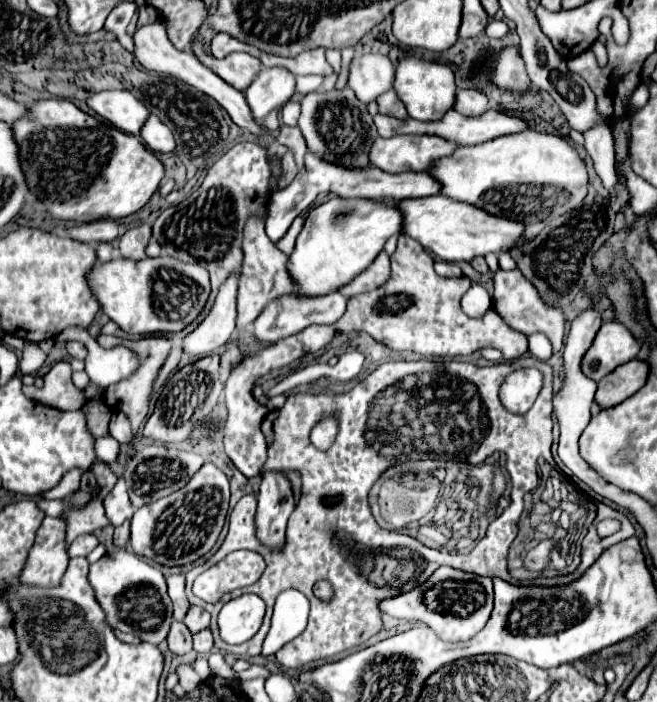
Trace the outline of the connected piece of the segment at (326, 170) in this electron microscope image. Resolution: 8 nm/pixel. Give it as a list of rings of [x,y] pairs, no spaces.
[[[305,153],[305,167],[297,173],[295,181],[287,191],[275,191],[269,199],[269,217],[267,217],[267,235],[271,241],[279,241],[287,229],[291,227],[293,219],[301,215],[319,193],[335,193],[337,197],[351,199],[351,197],[369,197],[369,199],[389,199],[389,201],[401,201],[401,199],[417,199],[417,197],[429,197],[439,193],[439,183],[431,179],[429,173],[421,171],[409,171],[409,173],[385,173],[377,167],[365,167],[365,169],[347,169],[339,167],[335,163],[319,159],[315,153]]]

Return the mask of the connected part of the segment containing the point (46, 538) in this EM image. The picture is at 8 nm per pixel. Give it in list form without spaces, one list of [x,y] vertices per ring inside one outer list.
[[[45,517],[35,545],[29,553],[27,565],[21,573],[21,581],[39,587],[55,587],[63,577],[67,567],[67,551],[65,551],[65,527],[61,519]]]

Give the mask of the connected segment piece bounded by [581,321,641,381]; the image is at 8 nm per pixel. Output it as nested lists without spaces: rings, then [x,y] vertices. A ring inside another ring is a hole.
[[[603,323],[597,331],[591,347],[583,355],[581,371],[593,379],[599,381],[603,375],[611,373],[619,365],[635,359],[639,353],[641,343],[623,327],[621,323]]]

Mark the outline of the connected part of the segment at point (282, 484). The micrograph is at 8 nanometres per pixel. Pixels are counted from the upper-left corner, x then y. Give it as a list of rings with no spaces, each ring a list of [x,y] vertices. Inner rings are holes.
[[[267,471],[263,475],[259,495],[257,495],[257,515],[255,515],[255,535],[271,549],[283,549],[287,537],[285,527],[291,511],[295,509],[293,493],[289,481],[277,473]]]

